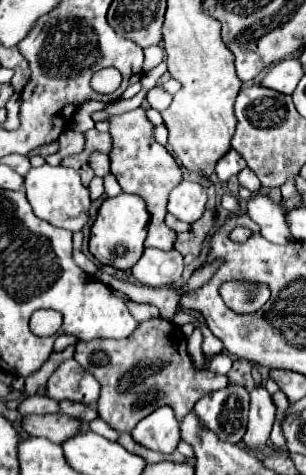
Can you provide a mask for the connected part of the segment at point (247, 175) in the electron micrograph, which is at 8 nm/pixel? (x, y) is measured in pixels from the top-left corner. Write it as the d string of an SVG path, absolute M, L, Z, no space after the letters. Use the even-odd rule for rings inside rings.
M249 167L242 169L242 173L238 173L238 181L240 181L240 185L242 185L242 187L250 189L252 193L258 193L258 191L262 189L262 185L260 185L258 177L254 175L254 171L252 171Z

